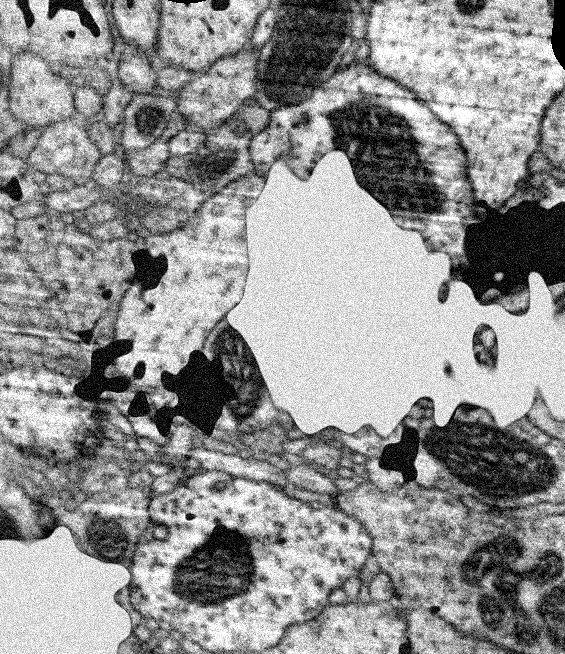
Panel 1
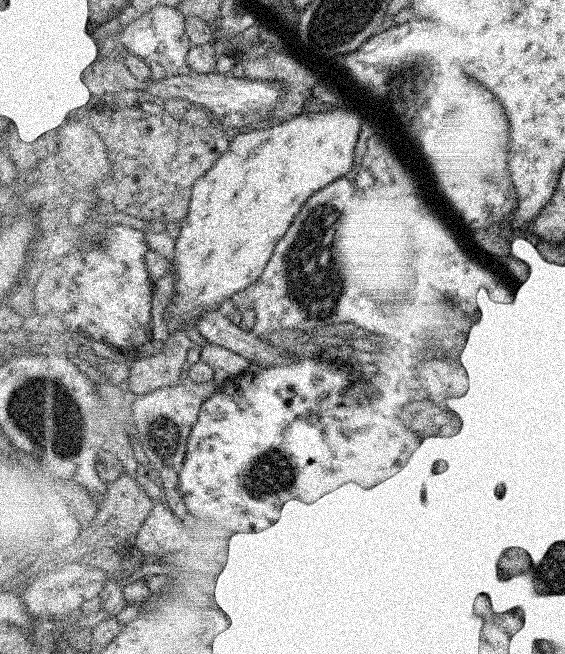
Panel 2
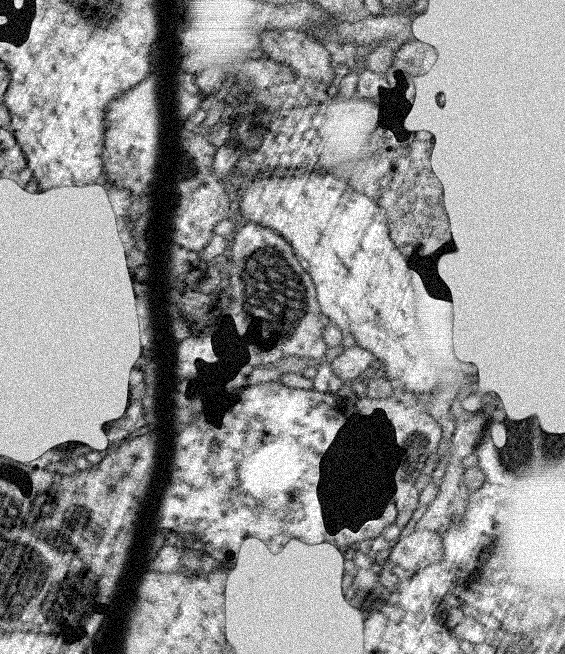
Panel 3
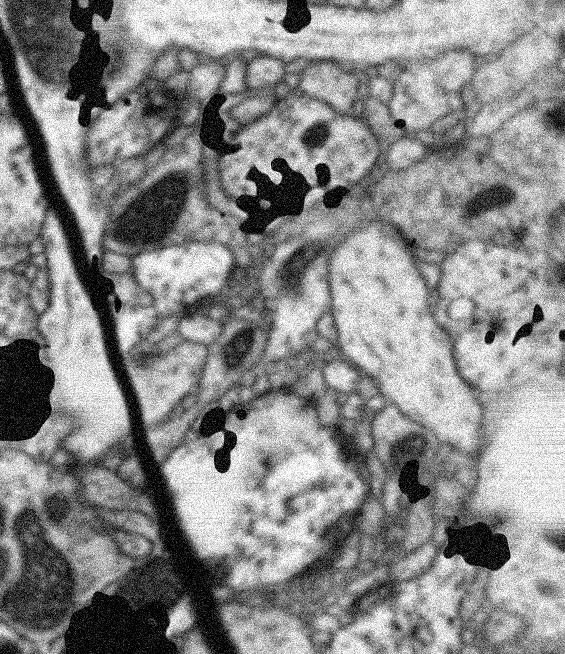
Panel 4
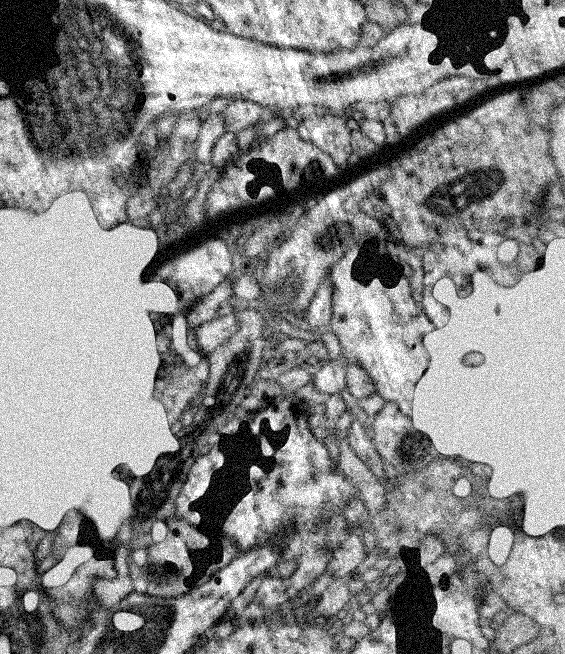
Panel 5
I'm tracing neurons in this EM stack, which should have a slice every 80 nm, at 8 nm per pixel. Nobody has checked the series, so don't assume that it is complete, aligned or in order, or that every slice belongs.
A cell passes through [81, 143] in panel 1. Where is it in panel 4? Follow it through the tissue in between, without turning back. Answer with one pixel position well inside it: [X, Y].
[422, 90]

